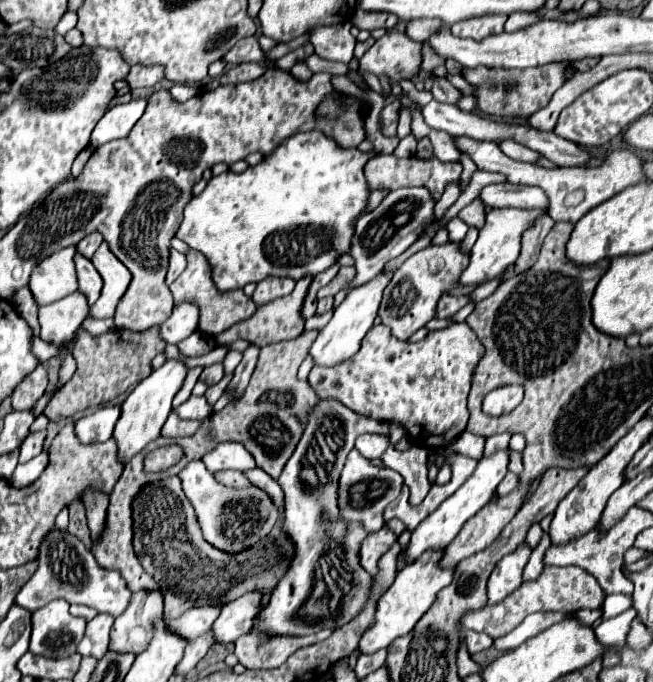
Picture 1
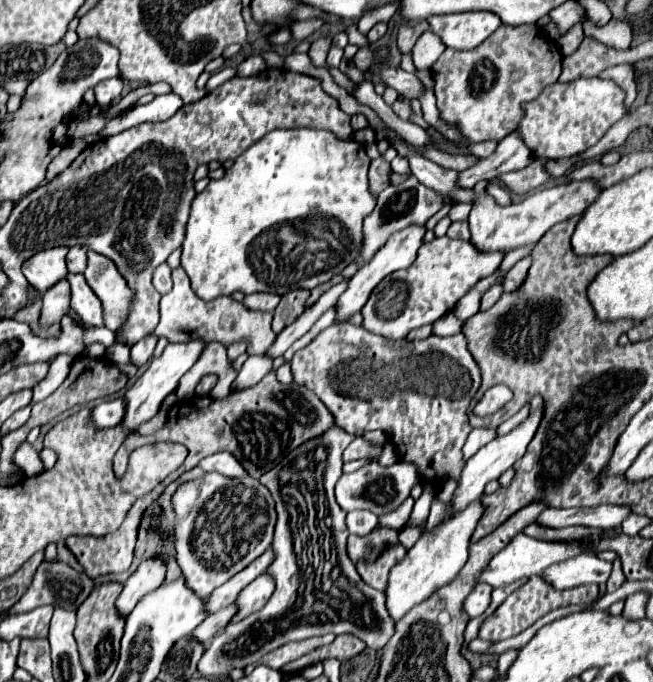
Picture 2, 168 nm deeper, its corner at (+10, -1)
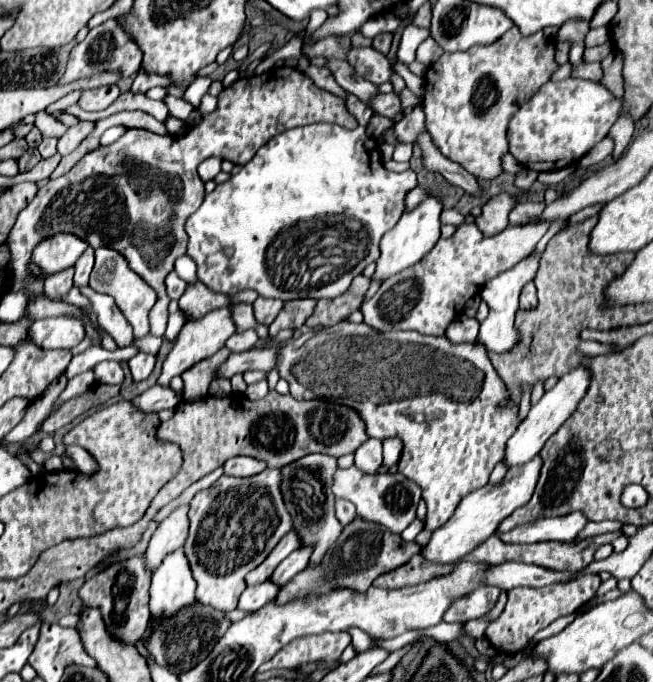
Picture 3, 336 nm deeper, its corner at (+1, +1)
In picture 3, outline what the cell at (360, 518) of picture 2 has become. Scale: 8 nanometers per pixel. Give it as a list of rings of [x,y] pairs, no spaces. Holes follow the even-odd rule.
[[[335,498],[335,512],[337,512],[337,520],[341,520],[341,524],[349,524],[357,516],[353,504],[349,504],[343,498]]]

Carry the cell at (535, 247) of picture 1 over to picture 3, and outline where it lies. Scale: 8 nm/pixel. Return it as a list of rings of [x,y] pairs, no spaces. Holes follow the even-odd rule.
[[[529,282],[523,292],[521,292],[521,298],[519,298],[519,308],[521,310],[527,310],[527,308],[535,308],[537,306],[537,290],[535,290],[535,284]]]

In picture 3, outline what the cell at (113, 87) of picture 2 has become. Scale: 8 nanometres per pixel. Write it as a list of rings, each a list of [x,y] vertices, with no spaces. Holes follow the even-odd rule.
[[[103,86],[103,88],[95,88],[95,90],[85,90],[77,104],[87,112],[105,110],[119,94],[121,92],[117,86]]]

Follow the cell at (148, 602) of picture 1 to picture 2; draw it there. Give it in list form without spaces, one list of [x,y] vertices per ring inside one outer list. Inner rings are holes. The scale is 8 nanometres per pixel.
[[[152,558],[142,562],[138,570],[126,580],[124,590],[116,598],[116,612],[122,618],[126,618],[140,602],[140,598],[144,598],[144,594],[156,590],[164,582],[164,574],[166,574],[166,566],[162,560]]]

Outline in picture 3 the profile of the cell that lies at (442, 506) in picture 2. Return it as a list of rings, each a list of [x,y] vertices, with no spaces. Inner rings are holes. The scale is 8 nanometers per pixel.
[[[339,322],[331,328],[321,328],[317,330],[313,336],[311,332],[305,336],[301,334],[299,338],[293,338],[285,344],[279,346],[277,350],[277,364],[275,364],[275,370],[279,372],[279,378],[285,378],[289,382],[289,392],[297,398],[297,400],[313,400],[313,398],[331,398],[339,404],[345,404],[345,406],[351,406],[355,408],[361,418],[365,420],[367,424],[367,434],[371,438],[377,438],[377,440],[385,440],[385,438],[399,438],[403,442],[403,452],[401,452],[401,458],[399,458],[399,472],[417,482],[423,490],[423,498],[427,502],[427,522],[425,522],[425,528],[427,530],[437,530],[441,528],[455,512],[457,504],[467,496],[471,494],[473,490],[481,488],[487,484],[489,480],[489,474],[491,470],[495,468],[497,462],[503,460],[505,456],[505,444],[507,440],[513,436],[513,432],[517,430],[519,426],[519,406],[517,404],[509,404],[509,388],[505,388],[505,382],[497,376],[497,370],[493,368],[489,356],[487,356],[487,350],[483,344],[479,342],[473,342],[473,344],[451,344],[445,336],[437,338],[437,336],[423,336],[423,334],[417,334],[417,332],[377,332],[373,328],[369,328],[367,324],[353,324],[353,322]]]

